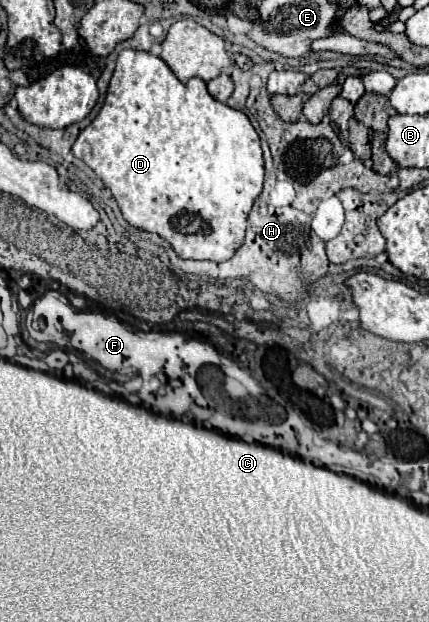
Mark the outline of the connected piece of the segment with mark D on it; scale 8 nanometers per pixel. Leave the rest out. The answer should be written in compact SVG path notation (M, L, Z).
M125 49L115 65L115 73L111 77L109 89L107 89L107 97L105 103L99 111L99 115L89 123L89 127L85 127L75 145L73 145L73 155L81 161L85 161L101 179L103 183L109 187L109 191L113 193L115 201L119 203L123 217L135 225L137 229L143 231L151 231L157 233L161 237L165 237L177 251L177 255L187 257L187 259L211 259L211 261L225 261L227 257L233 255L233 251L243 243L245 239L245 227L247 227L247 215L251 211L253 201L259 197L261 193L261 185L264 184L264 159L261 155L261 145L259 145L259 135L255 131L255 127L251 125L251 121L247 119L247 115L243 111L231 109L229 105L213 99L207 91L207 83L199 77L189 79L187 83L181 83L175 73L169 69L169 65L149 53L149 51L139 51L139 49Z

